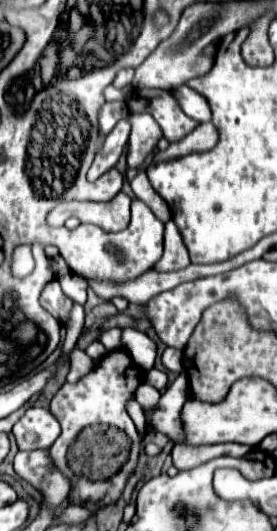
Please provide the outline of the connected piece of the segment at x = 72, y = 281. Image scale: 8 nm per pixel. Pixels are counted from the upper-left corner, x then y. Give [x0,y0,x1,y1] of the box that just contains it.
[59,274,87,304]

